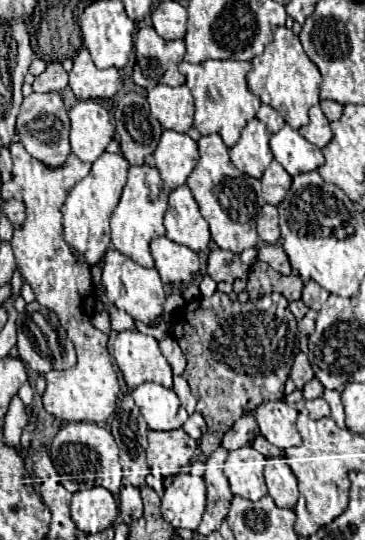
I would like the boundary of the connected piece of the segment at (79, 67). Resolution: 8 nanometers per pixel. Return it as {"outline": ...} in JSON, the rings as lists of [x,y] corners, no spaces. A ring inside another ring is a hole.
{"outline":[[[85,47],[73,59],[73,69],[69,73],[69,87],[77,99],[109,99],[121,89],[119,71],[97,69]]]}

